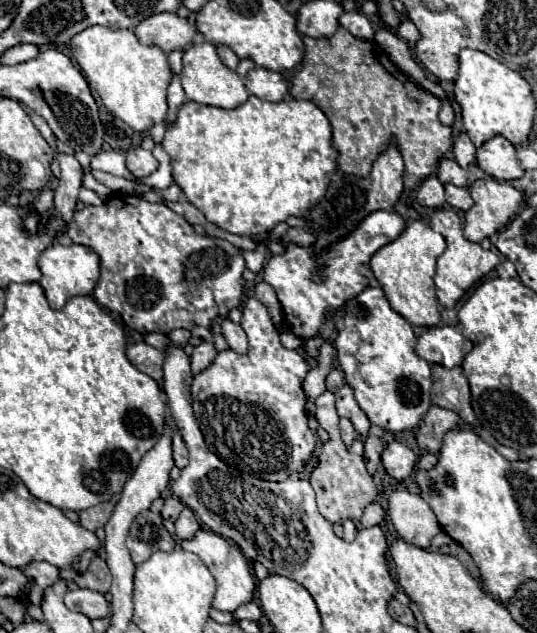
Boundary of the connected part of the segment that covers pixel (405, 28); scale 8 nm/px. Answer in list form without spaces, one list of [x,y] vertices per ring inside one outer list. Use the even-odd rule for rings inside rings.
[[[410,19],[400,21],[400,25],[398,25],[398,29],[396,29],[396,35],[398,35],[400,39],[406,39],[406,41],[416,41],[416,39],[420,39],[420,33],[418,33],[418,29],[414,27],[414,23],[412,23]]]

